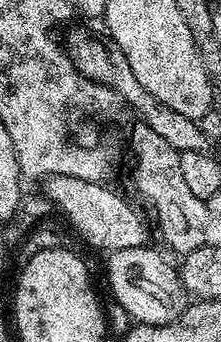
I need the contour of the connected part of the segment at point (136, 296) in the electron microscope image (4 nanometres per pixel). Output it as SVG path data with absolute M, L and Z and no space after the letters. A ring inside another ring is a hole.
M146 244L139 248L123 248L114 250L108 255L109 258L109 290L113 298L133 317L132 321L137 324L167 324L182 314L187 305L187 295L178 267L173 266L157 250L152 250L152 245Z

